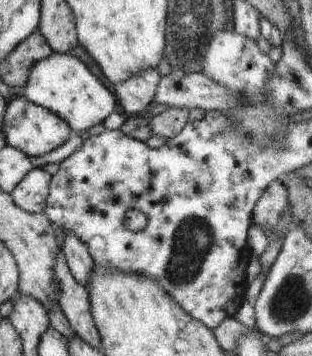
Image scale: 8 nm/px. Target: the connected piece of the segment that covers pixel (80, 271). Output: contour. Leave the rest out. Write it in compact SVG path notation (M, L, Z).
M63 230L65 238L63 245L61 246L61 253L66 257L66 264L72 272L72 276L83 287L88 286L88 280L90 280L90 272L92 272L92 266L94 266L93 258L90 256L89 249L82 240L78 240L68 230Z

